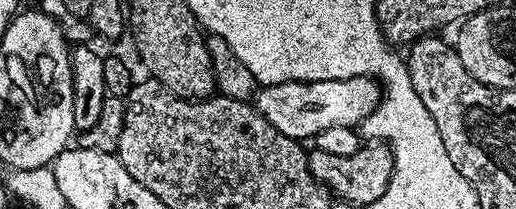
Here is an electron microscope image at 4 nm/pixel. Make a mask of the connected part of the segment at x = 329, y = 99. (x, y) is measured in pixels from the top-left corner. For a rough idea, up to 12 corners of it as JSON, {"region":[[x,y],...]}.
{"region":[[371,76],[265,84],[254,107],[278,134],[311,141],[356,128],[382,88]]}

